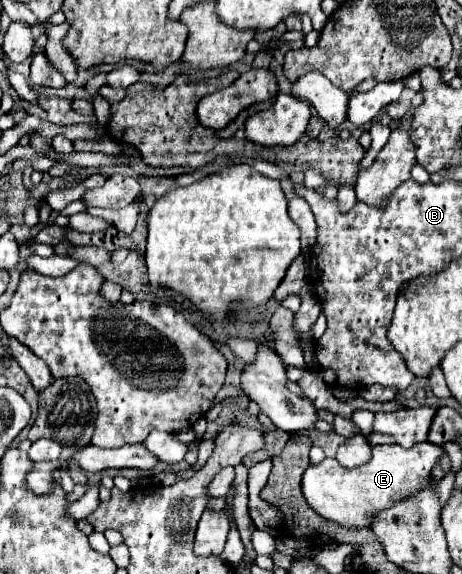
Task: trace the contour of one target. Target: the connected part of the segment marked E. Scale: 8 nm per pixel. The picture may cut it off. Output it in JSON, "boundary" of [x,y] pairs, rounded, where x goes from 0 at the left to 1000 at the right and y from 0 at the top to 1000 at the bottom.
{"boundary":[[[931,768],[900,772],[887,782],[866,775],[805,779],[805,800],[766,817],[745,817],[723,800],[701,800],[693,810],[671,810],[654,831],[654,859],[667,880],[701,904],[745,918],[801,918],[823,887],[848,883],[874,866],[896,866],[905,855],[931,848],[931,824],[952,807],[961,779]]]}

